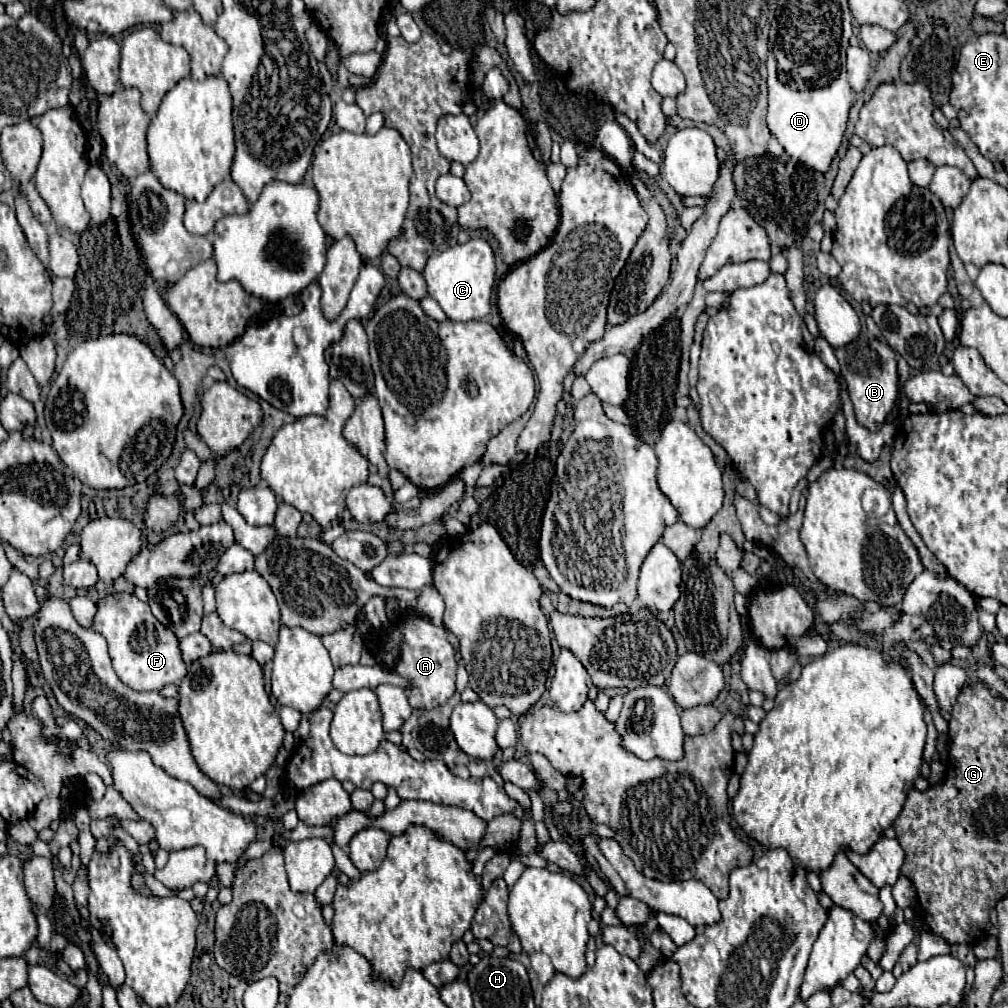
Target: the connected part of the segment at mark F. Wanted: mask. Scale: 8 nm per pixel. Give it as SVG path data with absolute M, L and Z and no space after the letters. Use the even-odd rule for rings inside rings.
M113 593L113 595L107 595L105 599L101 599L97 603L97 615L93 619L93 629L107 639L109 655L111 655L111 661L113 661L113 669L115 669L117 677L125 685L129 685L131 689L137 689L137 691L159 691L159 689L163 689L169 683L179 685L181 679L187 673L187 665L185 665L185 661L181 661L179 639L175 637L175 633L171 629L165 629L165 625L161 625L153 617L153 613L149 609L149 603L139 601L133 593Z

